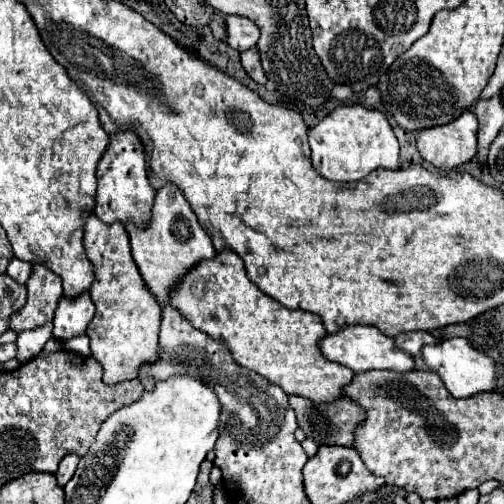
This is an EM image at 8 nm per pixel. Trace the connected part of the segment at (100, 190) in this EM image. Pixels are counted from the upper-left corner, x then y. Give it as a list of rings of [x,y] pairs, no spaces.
[[[131,130],[109,134],[109,146],[97,166],[97,196],[95,196],[95,216],[107,224],[113,222],[135,222],[145,226],[153,208],[155,190],[147,178],[145,150],[139,136]]]

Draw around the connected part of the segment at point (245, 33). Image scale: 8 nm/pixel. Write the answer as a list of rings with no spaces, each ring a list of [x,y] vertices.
[[[225,16],[227,44],[235,50],[249,50],[259,40],[259,28],[253,20],[243,16]]]

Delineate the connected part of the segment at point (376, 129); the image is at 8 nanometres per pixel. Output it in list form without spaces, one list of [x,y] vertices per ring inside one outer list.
[[[363,104],[337,106],[315,128],[309,130],[313,166],[333,182],[355,182],[377,168],[399,168],[399,144],[385,114]]]

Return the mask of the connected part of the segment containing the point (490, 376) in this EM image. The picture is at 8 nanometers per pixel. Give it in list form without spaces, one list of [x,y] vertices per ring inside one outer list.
[[[449,338],[437,344],[427,344],[423,346],[423,362],[439,374],[447,390],[451,392],[453,398],[469,398],[477,392],[493,392],[495,390],[495,376],[497,376],[497,366],[489,356],[483,356],[477,352],[465,338]]]

